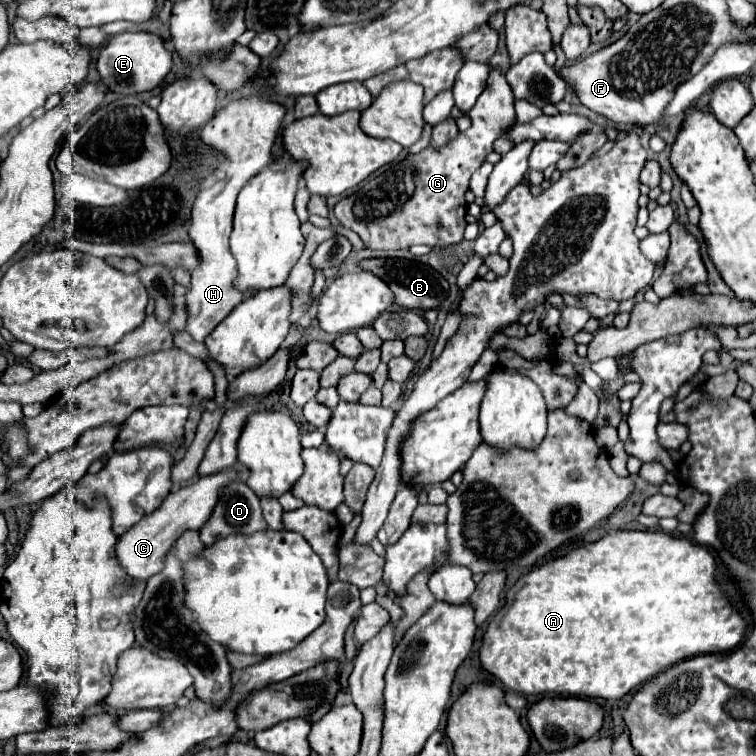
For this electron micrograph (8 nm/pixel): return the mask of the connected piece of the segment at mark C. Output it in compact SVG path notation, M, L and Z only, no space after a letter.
M240 463L232 471L226 469L216 475L198 479L192 487L170 491L168 497L164 499L164 503L154 513L142 517L134 527L130 527L130 531L122 533L118 537L118 543L114 545L114 555L116 555L118 565L126 571L126 575L132 581L148 581L152 575L162 571L164 557L170 551L172 543L184 533L184 529L198 531L206 523L206 519L210 517L210 511L214 509L214 505L218 501L220 489L234 479L242 479L242 481L248 479L248 471L244 467L240 467Z

